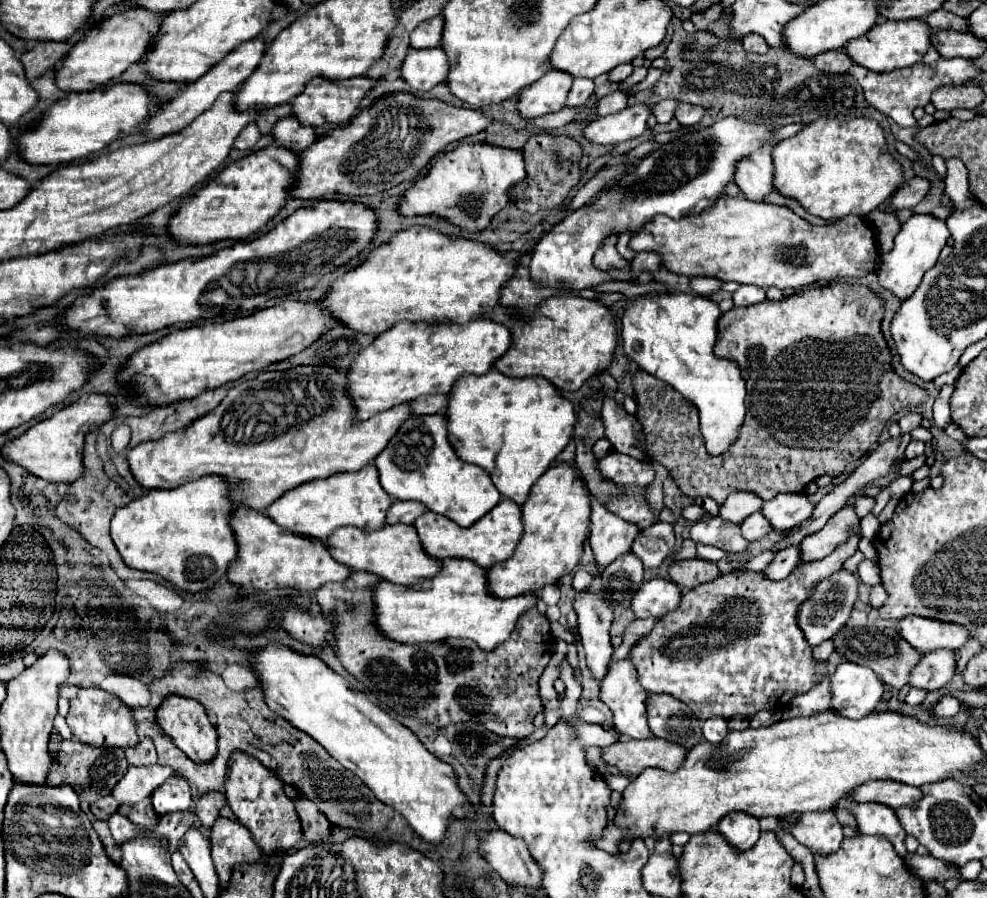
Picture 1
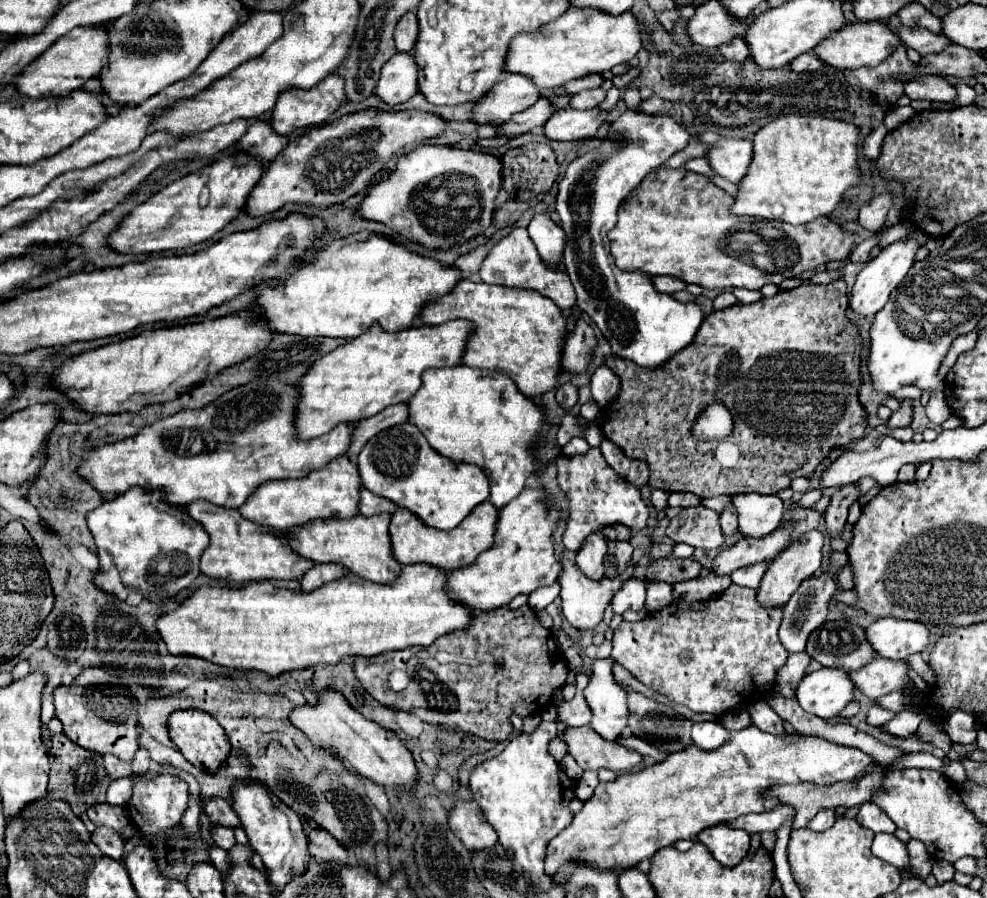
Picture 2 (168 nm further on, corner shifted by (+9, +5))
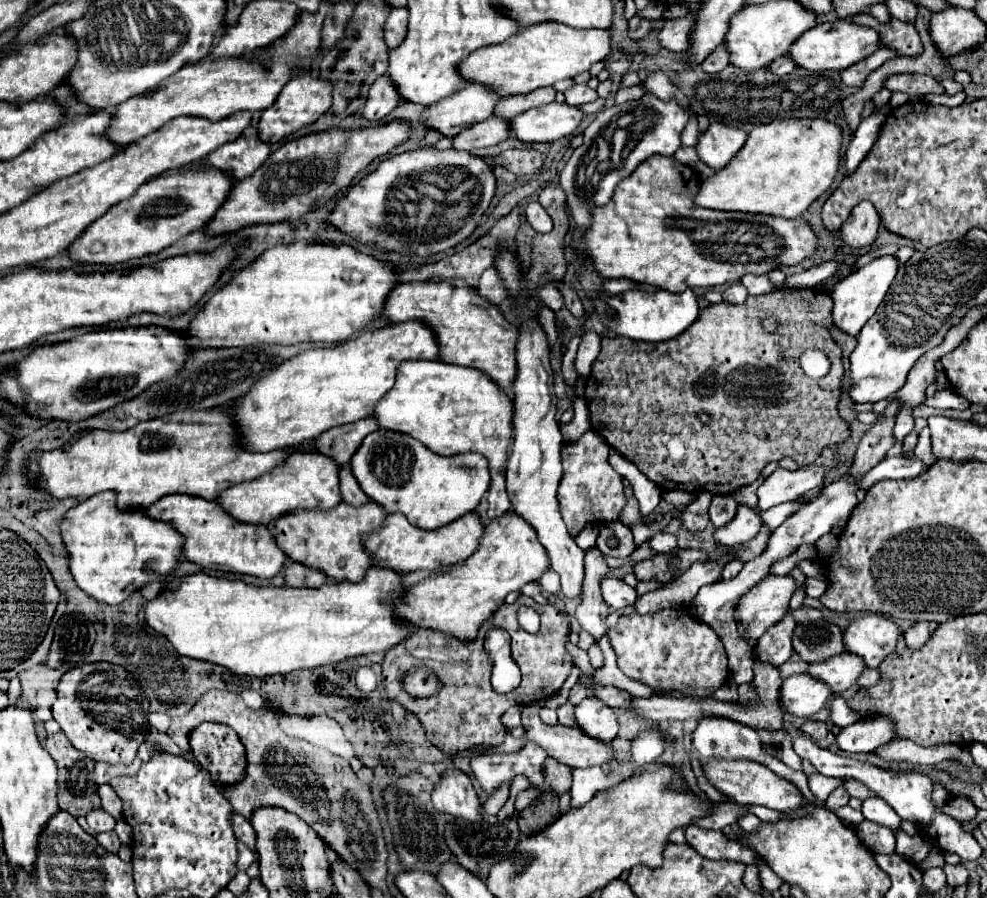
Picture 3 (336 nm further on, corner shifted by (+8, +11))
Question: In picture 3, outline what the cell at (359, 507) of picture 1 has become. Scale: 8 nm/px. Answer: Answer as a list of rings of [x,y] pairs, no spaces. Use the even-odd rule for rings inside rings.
[[[291,453],[283,463],[279,463],[269,473],[259,479],[239,483],[219,493],[219,505],[229,511],[239,523],[259,523],[267,525],[273,519],[293,511],[293,509],[331,509],[341,503],[339,493],[339,465],[321,453]]]

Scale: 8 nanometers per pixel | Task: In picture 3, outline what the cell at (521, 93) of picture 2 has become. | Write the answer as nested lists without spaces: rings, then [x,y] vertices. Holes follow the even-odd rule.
[[[467,83],[463,91],[429,105],[421,115],[421,123],[427,129],[441,133],[443,137],[455,137],[461,129],[491,117],[497,101],[499,95],[487,91],[477,83]]]

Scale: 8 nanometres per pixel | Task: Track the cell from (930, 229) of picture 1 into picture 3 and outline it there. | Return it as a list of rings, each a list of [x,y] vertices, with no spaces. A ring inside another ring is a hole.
[[[879,257],[871,263],[867,263],[865,267],[861,267],[859,271],[851,273],[849,277],[845,277],[843,281],[839,281],[835,287],[825,287],[825,285],[819,285],[817,289],[819,291],[825,291],[831,299],[833,299],[833,323],[839,331],[847,333],[847,335],[857,335],[861,331],[861,327],[875,315],[877,307],[881,305],[895,273],[897,273],[897,259],[895,257]]]

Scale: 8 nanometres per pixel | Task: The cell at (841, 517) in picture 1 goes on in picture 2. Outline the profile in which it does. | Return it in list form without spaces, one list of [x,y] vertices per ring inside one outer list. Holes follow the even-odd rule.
[[[812,529],[812,531],[804,533],[798,541],[788,545],[774,561],[770,561],[768,571],[762,577],[762,583],[760,583],[760,589],[758,589],[758,601],[762,605],[766,605],[766,607],[782,607],[782,605],[786,605],[786,601],[792,597],[792,593],[802,583],[802,579],[814,575],[814,571],[820,567],[822,547],[824,547],[824,539],[822,539],[822,533],[818,529]]]

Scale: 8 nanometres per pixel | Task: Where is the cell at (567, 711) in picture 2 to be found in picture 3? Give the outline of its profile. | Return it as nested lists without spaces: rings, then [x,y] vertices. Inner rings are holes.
[[[565,703],[565,705],[561,705],[559,709],[557,709],[557,715],[559,715],[559,723],[561,725],[567,725],[567,723],[571,723],[571,725],[575,725],[575,715],[573,715],[573,705],[571,703]]]

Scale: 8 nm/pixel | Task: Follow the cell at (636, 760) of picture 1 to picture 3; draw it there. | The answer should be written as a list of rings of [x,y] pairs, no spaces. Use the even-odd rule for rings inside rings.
[[[525,705],[525,715],[523,715],[523,727],[527,731],[525,739],[537,743],[539,747],[543,747],[543,751],[547,751],[549,757],[553,757],[555,761],[575,769],[575,767],[593,767],[593,765],[603,765],[609,763],[613,757],[611,745],[609,743],[601,743],[597,739],[587,737],[579,727],[565,727],[565,725],[545,725],[539,719],[539,705]]]

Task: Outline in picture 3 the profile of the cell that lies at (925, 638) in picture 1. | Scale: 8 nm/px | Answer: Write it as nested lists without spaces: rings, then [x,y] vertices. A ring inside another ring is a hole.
[[[863,615],[843,629],[843,647],[847,653],[863,657],[865,667],[877,667],[889,653],[895,651],[903,631],[883,615]]]

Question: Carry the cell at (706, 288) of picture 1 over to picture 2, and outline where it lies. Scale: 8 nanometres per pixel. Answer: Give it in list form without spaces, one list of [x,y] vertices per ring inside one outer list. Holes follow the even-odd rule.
[[[654,277],[652,283],[660,293],[676,293],[686,289],[686,283],[678,281],[678,277]]]

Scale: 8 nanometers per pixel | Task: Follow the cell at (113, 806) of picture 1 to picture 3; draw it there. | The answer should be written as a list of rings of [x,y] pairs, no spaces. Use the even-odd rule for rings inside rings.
[[[95,809],[91,811],[87,817],[87,823],[89,827],[95,831],[95,833],[103,833],[103,831],[113,831],[115,829],[115,819],[111,815],[107,815],[103,809]]]

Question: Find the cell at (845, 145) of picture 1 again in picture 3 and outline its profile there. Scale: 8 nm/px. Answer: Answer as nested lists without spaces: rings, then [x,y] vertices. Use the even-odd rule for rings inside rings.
[[[783,119],[757,125],[749,133],[743,151],[723,171],[703,179],[695,203],[697,207],[719,211],[799,217],[831,187],[839,167],[839,147],[841,129],[825,119]]]

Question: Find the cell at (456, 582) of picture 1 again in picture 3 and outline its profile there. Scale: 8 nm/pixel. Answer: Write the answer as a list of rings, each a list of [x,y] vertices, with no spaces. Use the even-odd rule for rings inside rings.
[[[371,567],[361,583],[325,583],[319,589],[253,587],[241,581],[195,573],[183,579],[171,579],[159,597],[143,603],[143,613],[147,625],[165,635],[179,655],[223,665],[237,675],[267,677],[319,665],[335,665],[349,657],[395,647],[411,635],[409,625],[391,615],[391,601],[399,597],[401,591],[401,575],[379,567]]]

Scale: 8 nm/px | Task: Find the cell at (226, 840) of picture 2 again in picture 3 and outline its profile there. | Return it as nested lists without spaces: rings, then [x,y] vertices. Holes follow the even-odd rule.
[[[239,843],[237,847],[239,847],[239,861],[237,861],[237,869],[239,869],[239,871],[247,871],[247,867],[249,867],[251,863],[255,863],[255,857],[253,857],[253,853],[251,853],[243,843]]]

